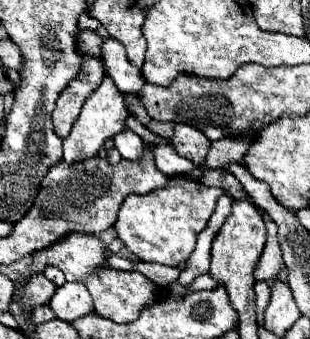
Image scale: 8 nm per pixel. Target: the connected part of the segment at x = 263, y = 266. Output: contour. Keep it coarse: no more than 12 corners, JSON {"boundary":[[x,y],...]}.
{"boundary":[[261,211],[267,243],[257,261],[257,279],[277,279],[283,255],[277,225]]}

